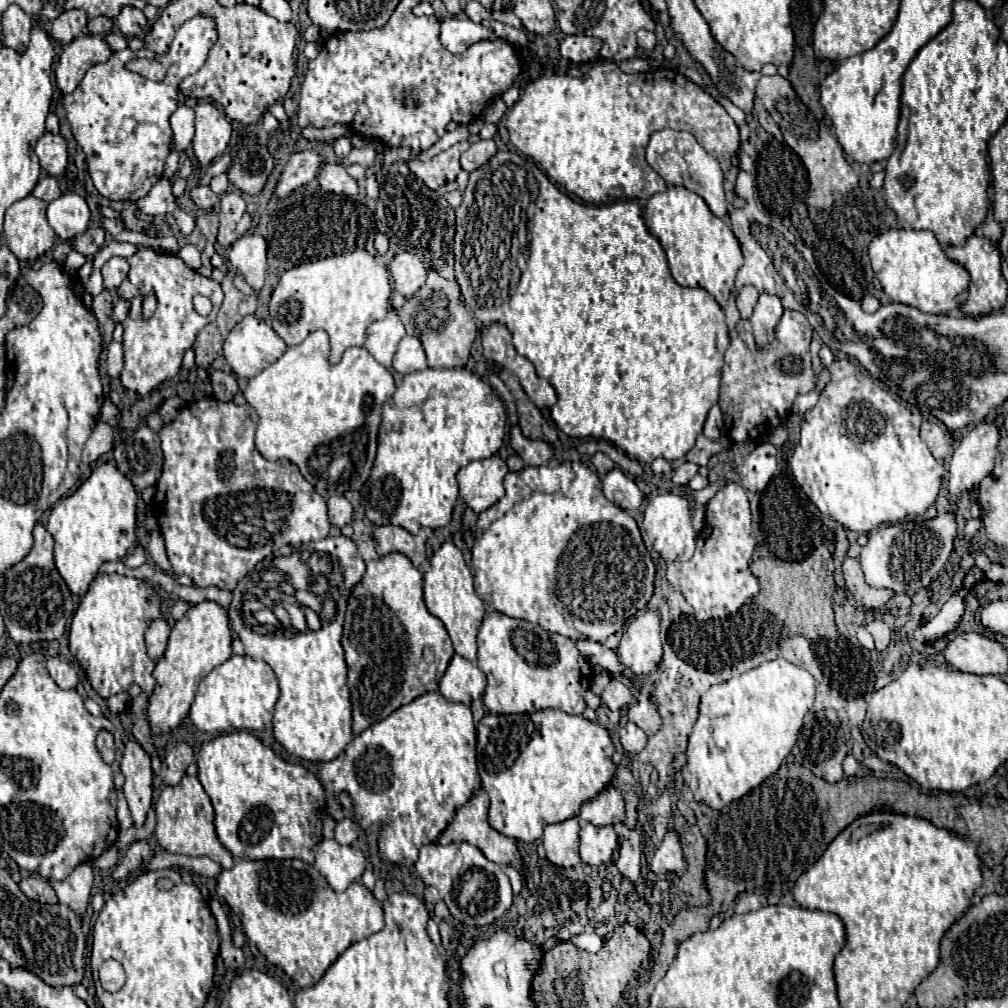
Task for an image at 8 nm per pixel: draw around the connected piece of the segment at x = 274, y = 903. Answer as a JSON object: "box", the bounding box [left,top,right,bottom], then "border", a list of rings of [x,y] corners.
{"box":[216,859,384,987],"border":[[[236,859],[232,869],[220,873],[216,893],[240,917],[248,941],[258,947],[268,963],[282,967],[298,987],[316,985],[352,943],[384,927],[382,905],[362,883],[352,883],[344,893],[336,893],[316,867],[298,859]]]}

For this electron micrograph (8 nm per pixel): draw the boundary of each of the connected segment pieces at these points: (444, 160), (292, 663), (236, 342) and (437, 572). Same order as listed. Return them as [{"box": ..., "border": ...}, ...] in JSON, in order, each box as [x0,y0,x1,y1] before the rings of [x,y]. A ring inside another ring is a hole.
[{"box":[408,141,470,189],"border":[[[468,141],[452,145],[448,151],[438,153],[430,161],[408,161],[408,167],[416,177],[420,177],[430,189],[438,189],[444,183],[450,183],[456,179],[456,175],[462,171],[460,167],[460,155],[470,147]]]},{"box":[228,576,352,761],"border":[[[249,576],[232,591],[233,598],[228,613],[232,630],[240,635],[240,641],[246,647],[246,655],[266,661],[278,677],[280,697],[274,707],[274,737],[294,757],[306,761],[332,761],[352,741],[352,703],[346,683],[348,667],[341,645],[345,604],[340,604],[338,599],[335,619],[332,619],[332,623],[324,623],[318,631],[294,633],[288,637],[278,637],[274,633],[260,635],[260,629],[256,627],[256,631],[252,631],[252,627],[244,623],[244,615],[240,615]]]},{"box":[224,315,286,379],"border":[[[248,315],[240,323],[236,323],[236,327],[230,331],[230,335],[224,341],[224,357],[240,379],[250,379],[258,375],[262,369],[278,361],[284,351],[286,351],[286,343],[274,333],[274,329],[268,323],[256,319],[254,315]]]},{"box":[424,541,484,663],"border":[[[446,541],[430,557],[430,567],[424,573],[424,601],[426,601],[428,611],[444,623],[446,631],[450,633],[456,653],[476,663],[476,635],[484,619],[484,603],[474,593],[474,579],[472,579],[470,569],[464,563],[462,551],[450,541]]]}]

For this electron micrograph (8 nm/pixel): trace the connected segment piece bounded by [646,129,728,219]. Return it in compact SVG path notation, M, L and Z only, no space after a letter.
M674 129L656 131L650 137L650 143L646 147L646 161L668 185L686 187L688 191L700 195L716 217L726 219L724 215L728 215L728 205L726 205L726 199L724 199L720 165L716 163L716 159L712 159L712 155L708 155L702 149L702 145L694 139L692 133L688 133L688 131L674 131Z

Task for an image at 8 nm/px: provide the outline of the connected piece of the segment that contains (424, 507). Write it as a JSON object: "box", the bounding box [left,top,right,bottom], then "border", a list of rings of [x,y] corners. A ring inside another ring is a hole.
{"box":[360,367,506,535],"border":[[[466,367],[462,369],[424,369],[424,371],[416,371],[416,373],[408,373],[400,387],[396,389],[394,397],[392,397],[392,403],[386,403],[382,407],[382,425],[380,425],[380,435],[378,435],[378,453],[376,453],[376,461],[374,461],[374,467],[372,467],[372,473],[368,477],[368,481],[364,483],[364,487],[360,489],[360,505],[364,507],[364,513],[368,517],[368,521],[374,525],[374,527],[380,527],[380,525],[386,525],[386,519],[390,525],[398,525],[402,529],[406,529],[408,533],[416,535],[422,527],[430,527],[430,529],[438,529],[438,527],[444,527],[450,523],[452,519],[452,509],[456,505],[456,499],[458,499],[458,481],[456,481],[456,473],[460,467],[468,465],[470,461],[476,461],[476,459],[486,459],[486,457],[492,457],[502,441],[504,441],[504,431],[506,431],[506,411],[504,411],[504,405],[500,401],[500,397],[494,393],[492,385],[484,379],[480,379],[478,375],[474,375],[472,371],[468,371]]]}

